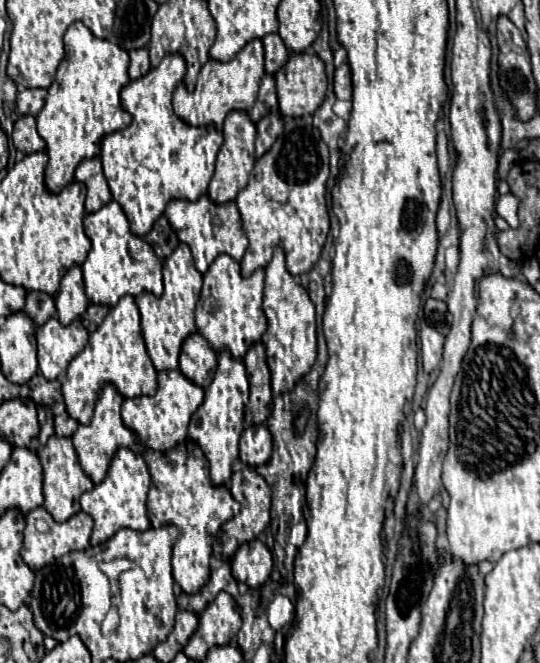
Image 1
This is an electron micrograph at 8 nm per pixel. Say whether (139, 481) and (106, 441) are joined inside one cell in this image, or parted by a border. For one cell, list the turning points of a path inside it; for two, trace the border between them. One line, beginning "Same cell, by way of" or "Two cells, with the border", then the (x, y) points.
Two cells, with the border (94, 484), (99, 484), (106, 477), (116, 450), (126, 447), (135, 453), (142, 454)

